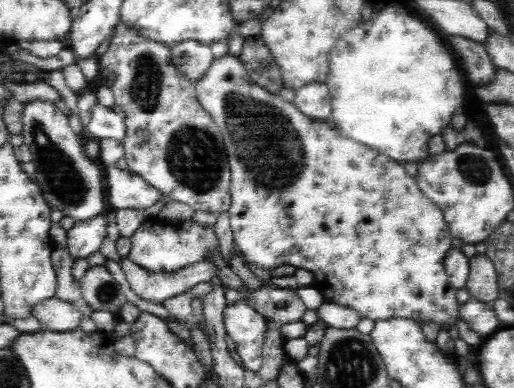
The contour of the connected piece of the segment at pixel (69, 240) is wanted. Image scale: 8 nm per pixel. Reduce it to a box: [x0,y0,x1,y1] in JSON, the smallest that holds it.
[64,213,107,259]

